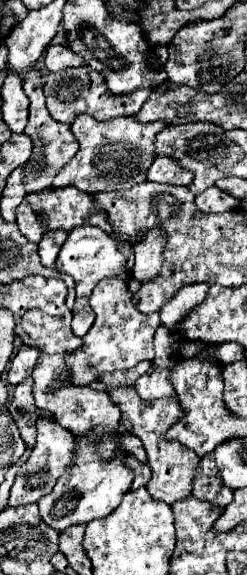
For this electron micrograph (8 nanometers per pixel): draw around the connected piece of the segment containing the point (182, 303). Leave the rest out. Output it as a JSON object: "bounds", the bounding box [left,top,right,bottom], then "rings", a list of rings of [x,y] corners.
{"bounds":[161,284,209,330],"rings":[[[187,284],[183,286],[161,310],[161,324],[169,330],[175,330],[179,326],[179,320],[191,312],[191,308],[195,308],[195,304],[201,304],[203,298],[207,296],[209,286],[207,284]]]}

